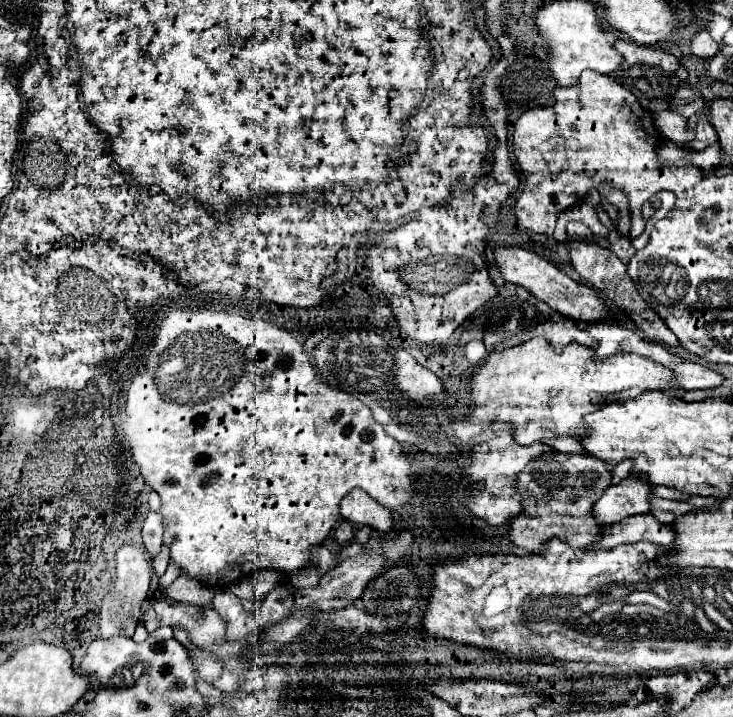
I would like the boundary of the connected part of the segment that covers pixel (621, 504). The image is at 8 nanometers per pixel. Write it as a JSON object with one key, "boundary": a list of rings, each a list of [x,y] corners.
{"boundary":[[[633,473],[633,477],[611,485],[603,497],[595,503],[593,515],[601,523],[617,523],[629,515],[647,513],[651,509],[649,497],[653,495],[653,485],[645,475]]]}

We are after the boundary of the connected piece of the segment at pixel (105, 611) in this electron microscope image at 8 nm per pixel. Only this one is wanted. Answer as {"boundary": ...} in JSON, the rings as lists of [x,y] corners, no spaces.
{"boundary":[[[123,545],[117,551],[117,577],[111,591],[105,595],[101,605],[101,629],[99,637],[115,637],[125,635],[131,637],[139,619],[141,619],[141,603],[147,597],[151,581],[151,563],[149,555],[143,547],[137,545]]]}

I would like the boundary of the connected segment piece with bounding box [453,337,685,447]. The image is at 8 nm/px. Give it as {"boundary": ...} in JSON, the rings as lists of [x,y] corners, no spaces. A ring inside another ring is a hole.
{"boundary":[[[533,337],[501,353],[489,353],[487,363],[473,375],[471,415],[453,425],[455,437],[465,447],[479,445],[495,437],[491,431],[491,423],[495,421],[513,423],[513,437],[523,445],[545,443],[553,437],[581,437],[587,433],[583,415],[597,409],[593,399],[607,399],[607,395],[627,399],[645,391],[671,391],[673,397],[681,397],[685,389],[675,385],[673,377],[675,373],[671,369],[633,353],[617,353],[603,361],[595,359],[593,349],[569,343],[563,353],[557,355],[549,341]],[[475,411],[479,411],[479,415]]]}

